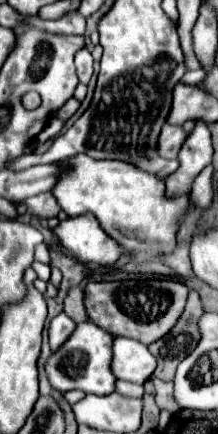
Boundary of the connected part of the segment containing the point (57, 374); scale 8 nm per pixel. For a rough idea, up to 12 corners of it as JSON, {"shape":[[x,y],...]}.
{"shape":[[86,320],[46,360],[60,392],[112,394],[112,336]]}

